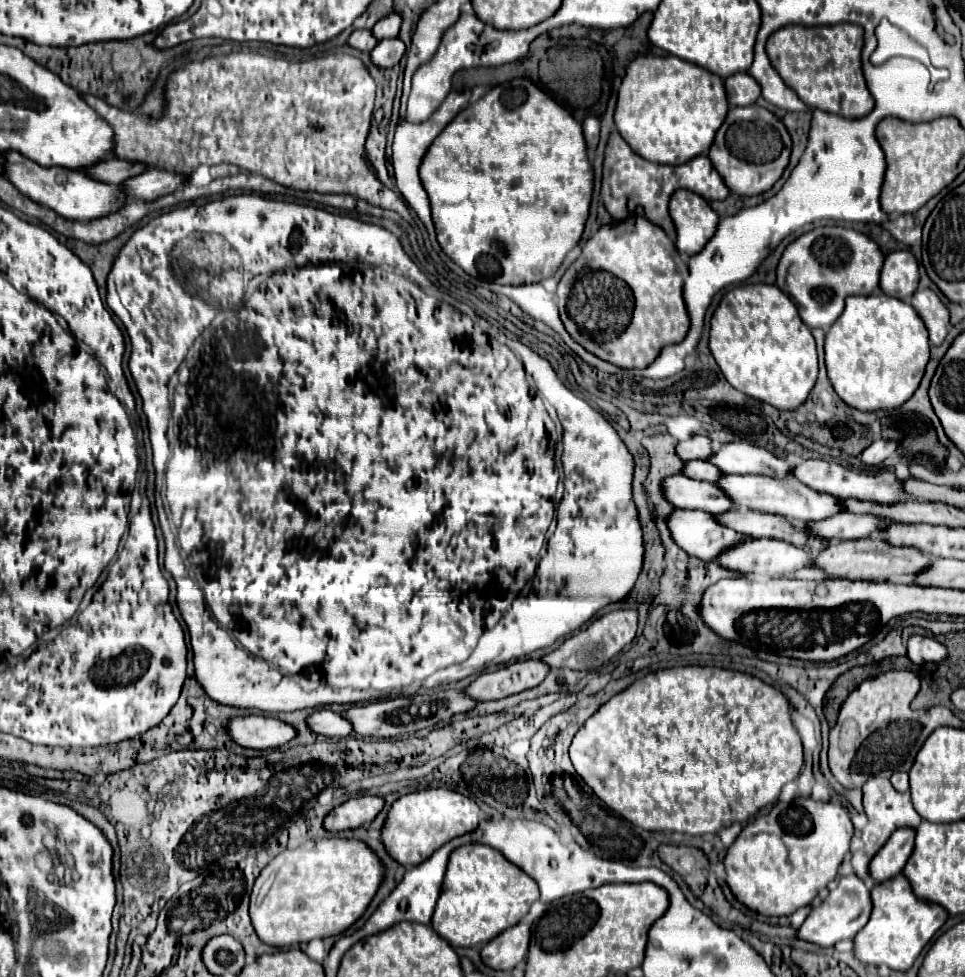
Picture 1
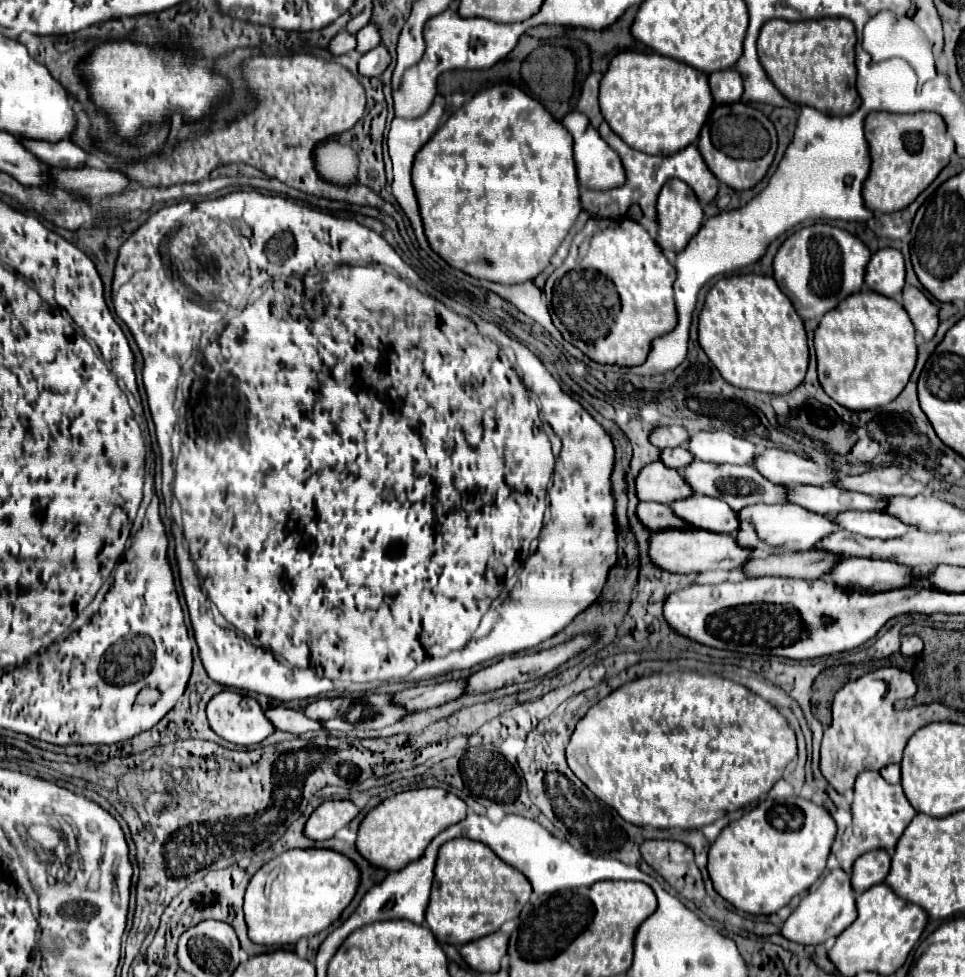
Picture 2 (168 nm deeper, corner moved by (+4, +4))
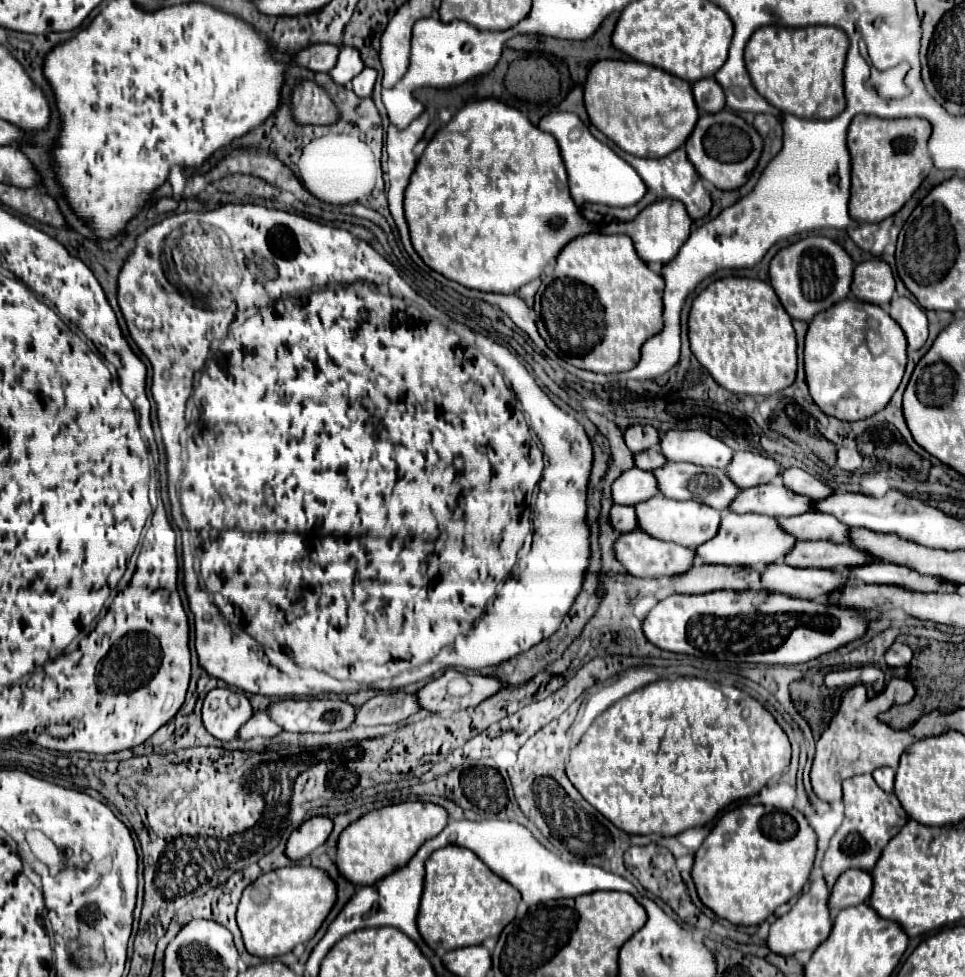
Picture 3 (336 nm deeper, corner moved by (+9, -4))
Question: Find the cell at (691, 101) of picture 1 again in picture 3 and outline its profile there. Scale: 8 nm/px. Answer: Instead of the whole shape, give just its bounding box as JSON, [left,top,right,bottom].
[585,60,699,158]

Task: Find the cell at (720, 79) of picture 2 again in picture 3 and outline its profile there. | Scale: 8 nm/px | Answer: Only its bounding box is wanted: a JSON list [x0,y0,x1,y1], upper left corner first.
[691,78,725,114]

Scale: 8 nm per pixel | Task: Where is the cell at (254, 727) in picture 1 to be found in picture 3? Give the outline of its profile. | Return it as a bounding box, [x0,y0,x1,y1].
[203,688,251,742]

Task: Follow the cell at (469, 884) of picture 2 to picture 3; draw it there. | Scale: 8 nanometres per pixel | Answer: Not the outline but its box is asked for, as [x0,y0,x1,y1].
[417,844,521,952]

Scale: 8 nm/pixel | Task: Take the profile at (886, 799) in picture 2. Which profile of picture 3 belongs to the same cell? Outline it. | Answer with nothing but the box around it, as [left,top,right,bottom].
[821,774,909,888]

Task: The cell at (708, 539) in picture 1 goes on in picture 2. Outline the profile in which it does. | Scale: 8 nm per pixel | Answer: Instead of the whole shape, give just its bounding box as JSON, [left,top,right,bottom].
[636,502,686,530]

